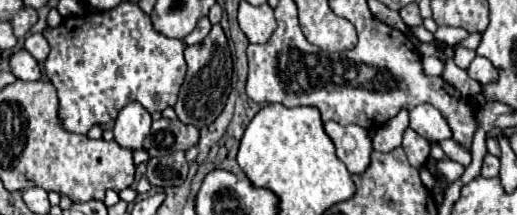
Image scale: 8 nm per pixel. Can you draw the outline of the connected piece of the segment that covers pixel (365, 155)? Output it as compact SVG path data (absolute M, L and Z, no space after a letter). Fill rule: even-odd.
M325 122L325 132L337 148L339 160L347 166L351 174L363 174L371 164L371 138L369 132L357 124L341 126L337 122Z

